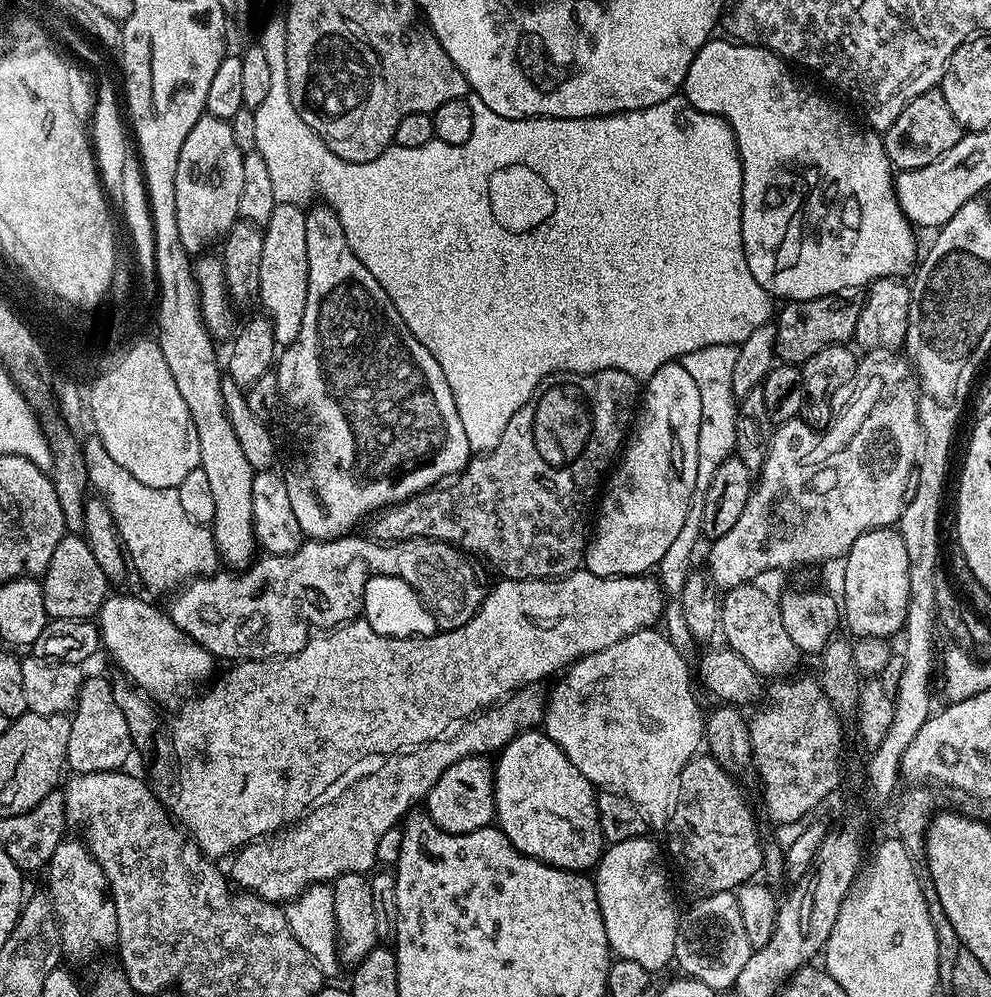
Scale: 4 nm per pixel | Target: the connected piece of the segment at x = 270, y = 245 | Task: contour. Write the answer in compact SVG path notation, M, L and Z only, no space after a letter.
M277 202L274 214L263 225L262 267L258 273L259 307L274 326L277 345L287 346L302 330L302 314L306 314L308 293L308 251L306 250L306 212L300 204Z

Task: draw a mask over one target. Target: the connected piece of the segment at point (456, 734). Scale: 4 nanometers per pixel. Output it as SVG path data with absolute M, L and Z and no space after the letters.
M540 686L518 688L511 696L477 712L476 715L468 716L465 720L455 720L450 726L446 726L446 730L442 730L442 734L438 734L438 738L421 744L419 748L392 752L389 756L367 756L354 762L354 766L350 766L350 770L346 770L346 774L342 774L338 782L329 786L323 798L303 820L287 830L275 833L271 838L245 844L239 849L231 861L231 883L237 889L250 892L266 902L284 906L301 896L311 884L334 882L342 874L351 872L371 873L378 864L376 855L382 834L397 827L419 805L416 804L419 800L421 803L428 797L434 782L438 782L438 778L442 778L442 774L446 774L446 770L450 770L454 762L462 762L462 758L471 756L499 753L500 749L505 748L516 737L517 732L536 730L543 725L549 697L542 689Z

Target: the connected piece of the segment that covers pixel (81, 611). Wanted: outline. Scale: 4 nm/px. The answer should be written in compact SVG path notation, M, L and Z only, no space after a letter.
M65 534L54 550L42 577L44 605L49 620L78 618L92 620L99 613L102 602L110 594L110 585L102 566L94 558L87 539L80 534Z

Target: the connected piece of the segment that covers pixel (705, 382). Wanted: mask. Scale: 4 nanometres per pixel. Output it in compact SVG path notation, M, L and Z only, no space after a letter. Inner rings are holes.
M723 344L722 346L702 346L702 350L690 350L682 358L684 369L690 373L690 378L698 382L698 394L702 397L702 426L698 430L698 478L692 495L692 505L686 514L686 522L682 522L682 530L678 530L678 538L667 548L666 554L662 554L658 565L658 579L667 595L674 596L664 606L663 623L668 623L666 635L672 644L698 644L695 638L688 640L691 634L686 626L686 614L680 598L683 594L683 586L686 585L688 573L694 568L692 555L696 547L702 541L704 530L704 507L706 506L706 494L710 490L710 482L714 482L714 474L726 458L736 451L736 414L738 411L738 397L734 392L734 364L738 359L737 345Z

